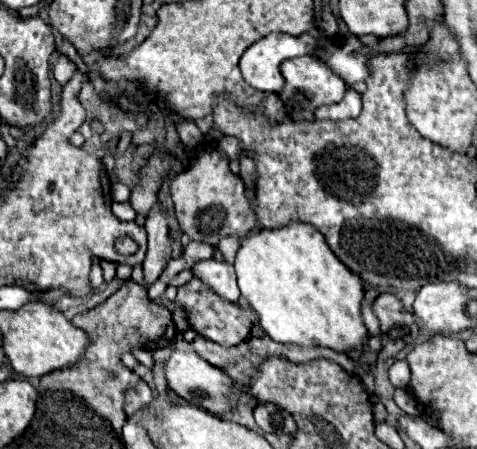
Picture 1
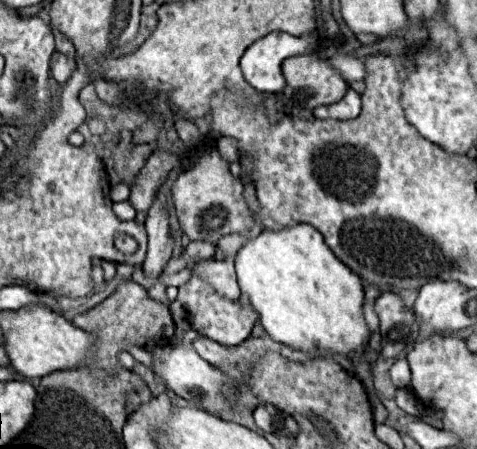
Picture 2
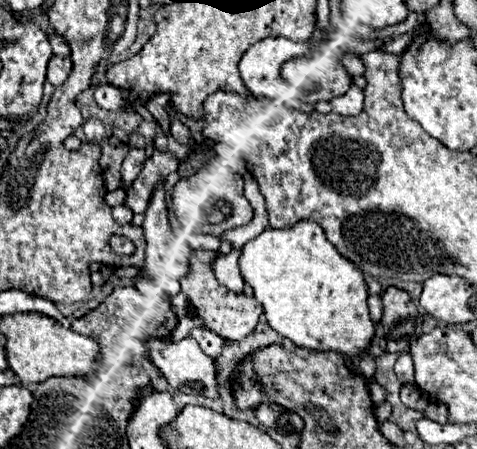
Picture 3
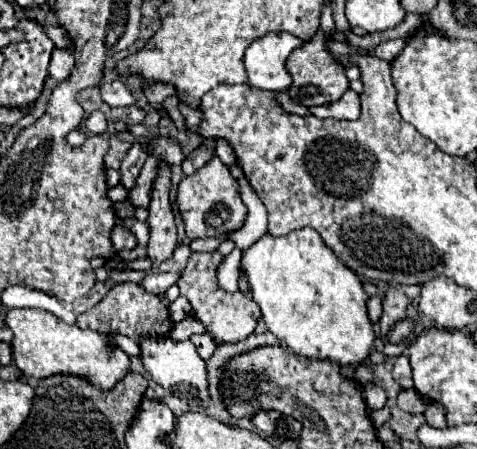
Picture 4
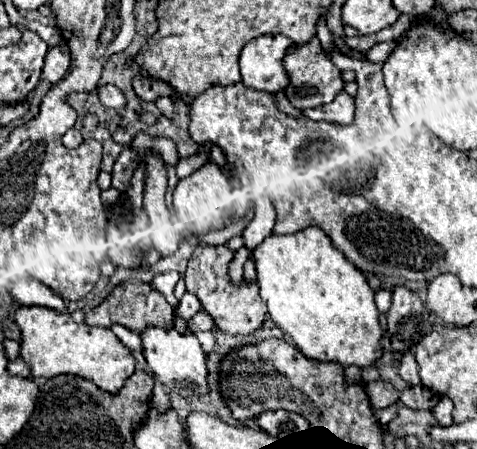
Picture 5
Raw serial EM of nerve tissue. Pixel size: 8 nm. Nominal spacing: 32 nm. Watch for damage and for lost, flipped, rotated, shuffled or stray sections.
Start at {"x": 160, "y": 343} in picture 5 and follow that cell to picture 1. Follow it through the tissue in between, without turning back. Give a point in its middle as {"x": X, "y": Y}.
{"x": 204, "y": 385}

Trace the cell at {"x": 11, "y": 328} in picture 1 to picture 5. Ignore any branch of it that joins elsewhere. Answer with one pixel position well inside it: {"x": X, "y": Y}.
{"x": 52, "y": 343}

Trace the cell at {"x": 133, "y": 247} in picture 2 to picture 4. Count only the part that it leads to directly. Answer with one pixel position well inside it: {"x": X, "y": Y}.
{"x": 122, "y": 240}

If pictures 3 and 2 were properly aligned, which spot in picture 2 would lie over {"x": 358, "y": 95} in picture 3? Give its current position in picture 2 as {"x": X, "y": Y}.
{"x": 355, "y": 100}

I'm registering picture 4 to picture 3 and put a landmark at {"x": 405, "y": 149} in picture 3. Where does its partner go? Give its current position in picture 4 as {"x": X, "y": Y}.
{"x": 402, "y": 154}

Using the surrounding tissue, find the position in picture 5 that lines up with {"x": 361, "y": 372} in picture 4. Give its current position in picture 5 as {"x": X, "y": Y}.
{"x": 367, "y": 370}

